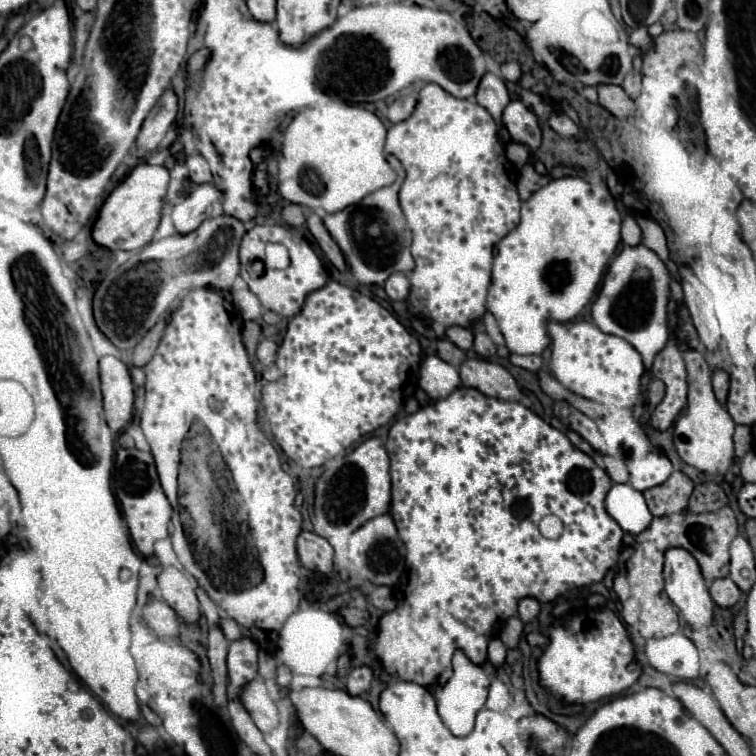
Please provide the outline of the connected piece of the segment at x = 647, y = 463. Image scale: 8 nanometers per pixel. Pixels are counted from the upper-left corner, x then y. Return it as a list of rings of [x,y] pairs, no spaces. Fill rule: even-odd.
[[[652,454],[646,460],[634,462],[630,466],[630,486],[644,492],[652,486],[662,484],[672,474],[672,464],[668,458]]]

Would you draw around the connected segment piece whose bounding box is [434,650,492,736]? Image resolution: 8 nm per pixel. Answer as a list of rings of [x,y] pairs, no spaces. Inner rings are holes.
[[[456,650],[452,658],[452,676],[434,688],[434,696],[438,702],[438,714],[442,722],[448,726],[448,730],[462,732],[462,736],[469,734],[474,728],[474,720],[478,710],[484,708],[486,698],[488,698],[488,688],[490,688],[490,676],[480,664],[470,662],[470,658],[462,652]]]

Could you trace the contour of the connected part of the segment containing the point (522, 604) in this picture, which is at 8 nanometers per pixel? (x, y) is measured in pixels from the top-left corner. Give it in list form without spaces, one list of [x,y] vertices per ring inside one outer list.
[[[522,598],[518,602],[518,616],[522,622],[532,622],[540,612],[540,602],[536,598]]]

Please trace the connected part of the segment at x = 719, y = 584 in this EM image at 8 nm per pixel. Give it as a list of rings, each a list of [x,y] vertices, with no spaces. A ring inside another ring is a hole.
[[[718,578],[710,586],[710,596],[718,606],[728,608],[728,606],[734,606],[738,602],[740,590],[730,578]]]

